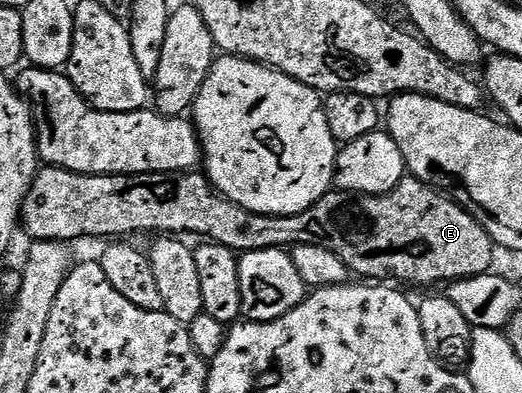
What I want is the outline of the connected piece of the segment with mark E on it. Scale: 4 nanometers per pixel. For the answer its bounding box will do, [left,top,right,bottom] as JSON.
[20,167,495,285]

